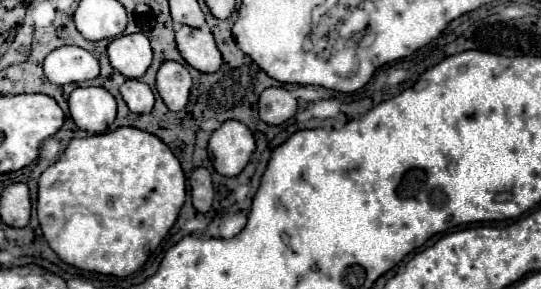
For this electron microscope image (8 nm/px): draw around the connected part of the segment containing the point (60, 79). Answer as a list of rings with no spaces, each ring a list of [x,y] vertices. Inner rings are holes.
[[[59,47],[45,57],[43,73],[55,85],[83,83],[99,75],[99,63],[81,47]]]

